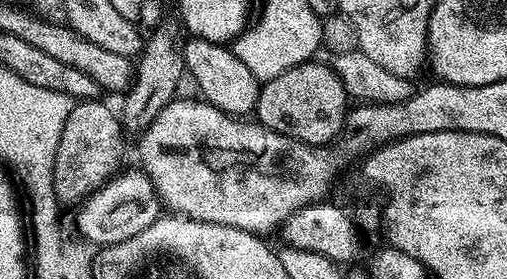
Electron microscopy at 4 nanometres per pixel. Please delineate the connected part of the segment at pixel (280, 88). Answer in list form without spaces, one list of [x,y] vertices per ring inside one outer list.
[[[316,62],[296,64],[276,78],[263,82],[258,92],[256,119],[276,133],[320,147],[333,144],[341,136],[346,123],[348,96],[335,68]]]

